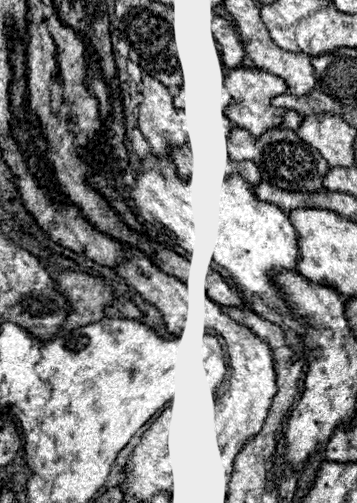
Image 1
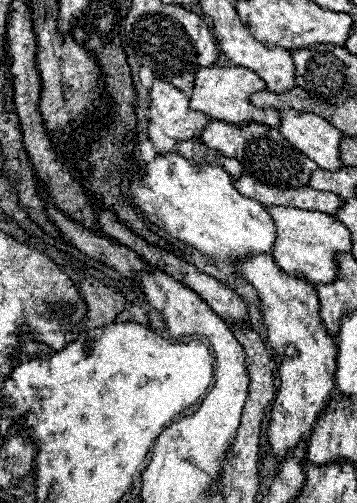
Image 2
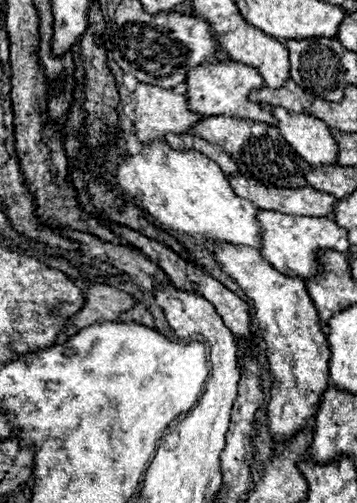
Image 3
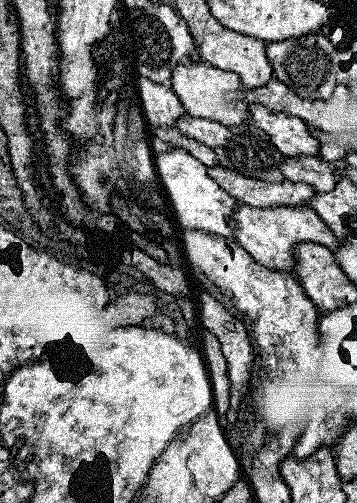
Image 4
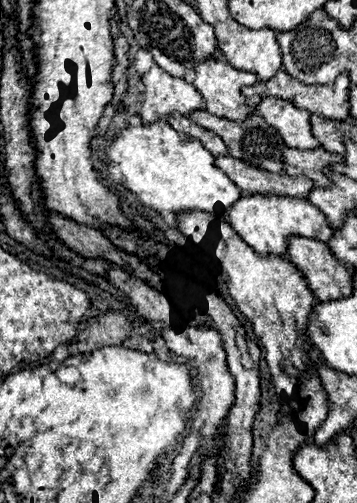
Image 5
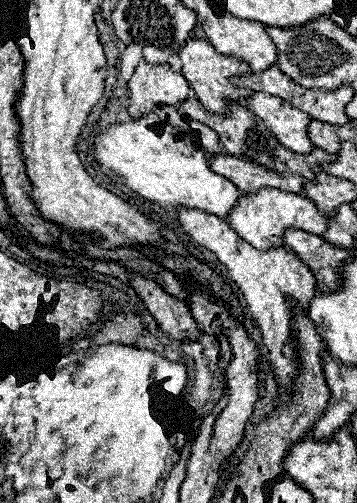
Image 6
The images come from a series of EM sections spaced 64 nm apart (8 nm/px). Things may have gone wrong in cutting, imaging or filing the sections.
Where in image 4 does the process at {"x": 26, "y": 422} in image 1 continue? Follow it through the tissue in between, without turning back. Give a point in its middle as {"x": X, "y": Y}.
{"x": 95, "y": 434}

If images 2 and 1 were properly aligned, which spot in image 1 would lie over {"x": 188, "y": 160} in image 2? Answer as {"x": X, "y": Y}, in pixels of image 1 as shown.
{"x": 174, "y": 156}

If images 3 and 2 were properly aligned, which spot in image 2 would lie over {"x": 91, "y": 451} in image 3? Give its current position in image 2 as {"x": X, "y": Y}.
{"x": 87, "y": 451}

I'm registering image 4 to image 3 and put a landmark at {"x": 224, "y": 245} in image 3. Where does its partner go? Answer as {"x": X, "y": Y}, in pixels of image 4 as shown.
{"x": 211, "y": 248}

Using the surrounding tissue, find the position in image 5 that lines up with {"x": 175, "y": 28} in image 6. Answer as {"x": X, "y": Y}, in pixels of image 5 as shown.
{"x": 190, "y": 39}

